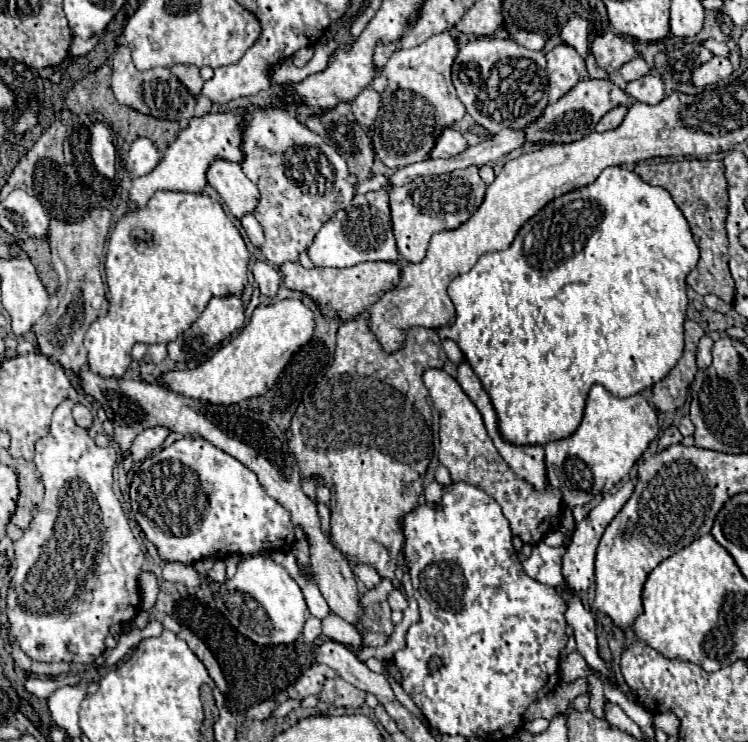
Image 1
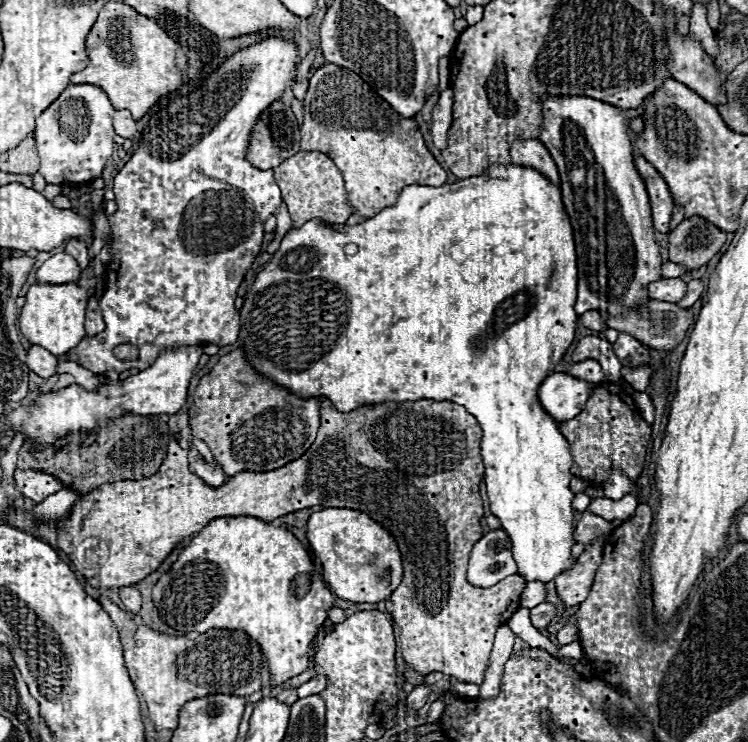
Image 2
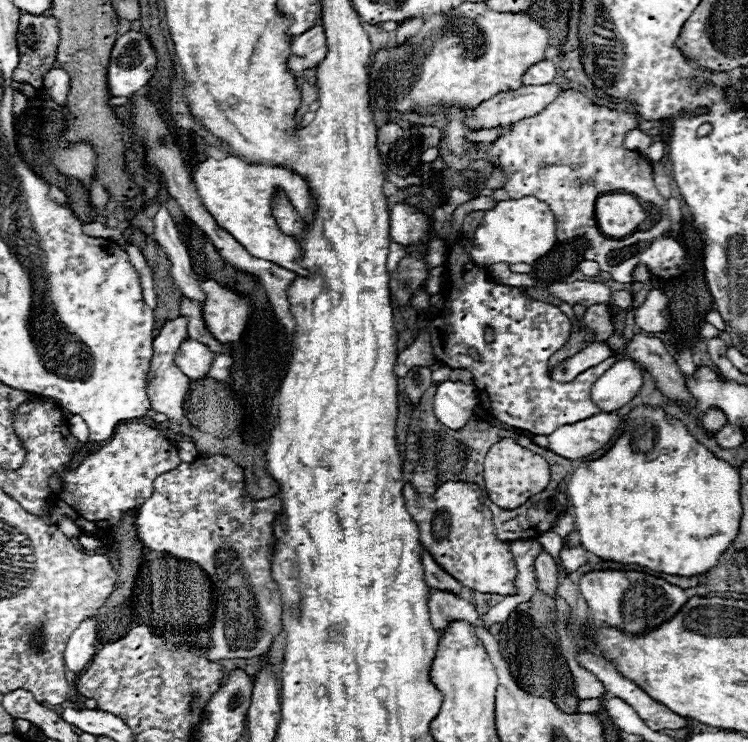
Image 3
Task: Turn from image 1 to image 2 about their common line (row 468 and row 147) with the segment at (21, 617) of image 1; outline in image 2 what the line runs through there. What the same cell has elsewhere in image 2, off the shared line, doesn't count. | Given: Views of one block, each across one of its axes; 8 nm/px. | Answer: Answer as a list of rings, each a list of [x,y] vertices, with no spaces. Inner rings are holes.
[[[92,84],[68,86],[38,118],[36,146],[40,154],[40,174],[48,184],[86,184],[102,176],[114,152],[112,104],[104,92]]]

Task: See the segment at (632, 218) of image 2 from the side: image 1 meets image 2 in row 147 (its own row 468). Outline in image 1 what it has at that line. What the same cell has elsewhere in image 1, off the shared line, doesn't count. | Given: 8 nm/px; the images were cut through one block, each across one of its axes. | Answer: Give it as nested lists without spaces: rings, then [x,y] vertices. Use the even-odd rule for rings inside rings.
[[[596,384],[588,394],[586,412],[578,430],[568,438],[544,444],[548,482],[552,486],[562,486],[564,502],[568,506],[582,506],[590,502],[594,494],[610,490],[628,476],[656,434],[656,410],[652,410],[642,394],[616,398],[604,386]]]

